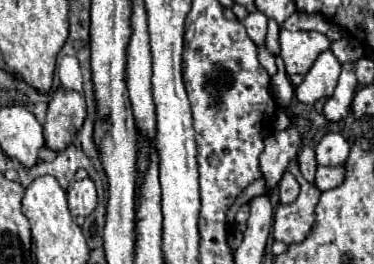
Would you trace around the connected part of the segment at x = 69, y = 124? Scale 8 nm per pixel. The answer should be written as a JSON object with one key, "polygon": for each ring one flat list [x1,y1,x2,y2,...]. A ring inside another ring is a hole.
{"polygon":[[57,89,49,109,47,119,43,123,43,135,49,149,55,153,65,151,67,145,73,143,75,135,83,127,85,121,85,99,77,91]]}

